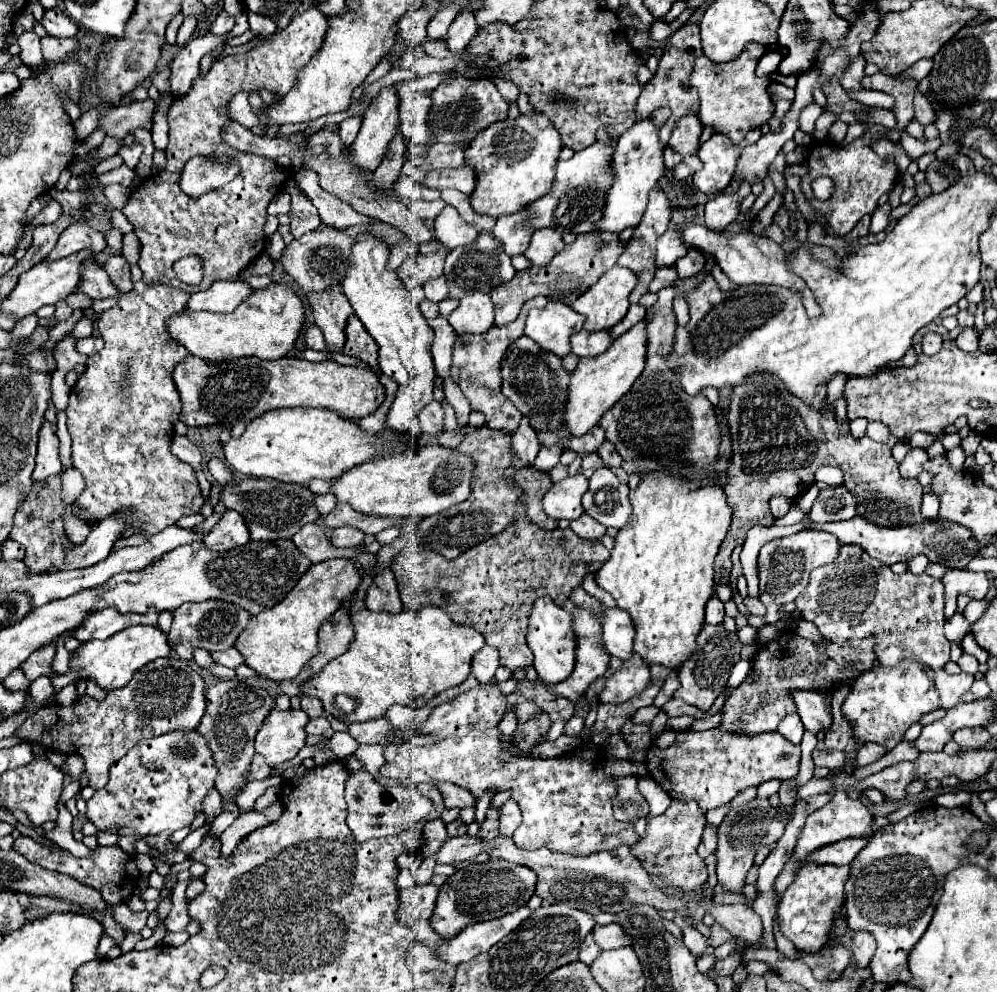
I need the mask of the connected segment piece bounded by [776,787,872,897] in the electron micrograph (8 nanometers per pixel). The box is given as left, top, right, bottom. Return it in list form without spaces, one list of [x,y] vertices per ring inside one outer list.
[[[840,787],[836,795],[834,795],[834,799],[832,799],[826,807],[810,813],[806,825],[802,827],[802,833],[800,833],[800,837],[798,837],[798,843],[796,843],[794,853],[792,853],[792,857],[790,857],[790,863],[786,863],[784,871],[782,871],[782,873],[778,875],[778,879],[776,879],[778,897],[782,895],[782,889],[788,887],[788,885],[794,881],[794,873],[800,869],[800,865],[802,865],[816,849],[824,847],[824,845],[830,845],[830,843],[836,843],[836,841],[842,841],[842,839],[848,839],[848,837],[868,835],[868,833],[870,833],[870,823],[872,823],[872,813],[868,811],[868,807],[866,807],[860,799],[850,799],[844,789]]]

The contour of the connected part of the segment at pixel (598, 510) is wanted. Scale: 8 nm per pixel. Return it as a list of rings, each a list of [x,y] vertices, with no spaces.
[[[600,467],[590,477],[590,487],[582,497],[582,507],[598,523],[622,529],[632,513],[628,493],[628,485],[622,485],[610,469]]]

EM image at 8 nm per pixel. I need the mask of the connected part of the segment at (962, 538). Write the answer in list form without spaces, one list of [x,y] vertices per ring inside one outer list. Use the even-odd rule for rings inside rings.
[[[854,517],[850,521],[834,521],[834,523],[814,523],[808,521],[806,529],[816,531],[828,531],[838,537],[840,543],[852,543],[860,545],[864,551],[868,551],[874,559],[886,565],[894,565],[898,561],[908,561],[916,555],[926,555],[932,563],[940,563],[950,569],[964,569],[968,561],[978,551],[980,543],[974,539],[974,535],[956,523],[940,521],[940,523],[918,523],[918,525],[904,525],[904,527],[874,527],[874,523],[866,523],[862,517]]]

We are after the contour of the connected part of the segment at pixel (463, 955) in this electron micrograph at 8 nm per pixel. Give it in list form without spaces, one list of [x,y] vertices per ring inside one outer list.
[[[524,905],[510,915],[482,921],[482,923],[474,923],[474,925],[466,927],[464,931],[460,931],[460,935],[448,939],[442,947],[436,949],[436,953],[452,965],[460,965],[464,961],[470,961],[472,957],[488,951],[502,937],[506,937],[510,931],[514,931],[524,919],[530,917],[532,911],[534,909]]]

